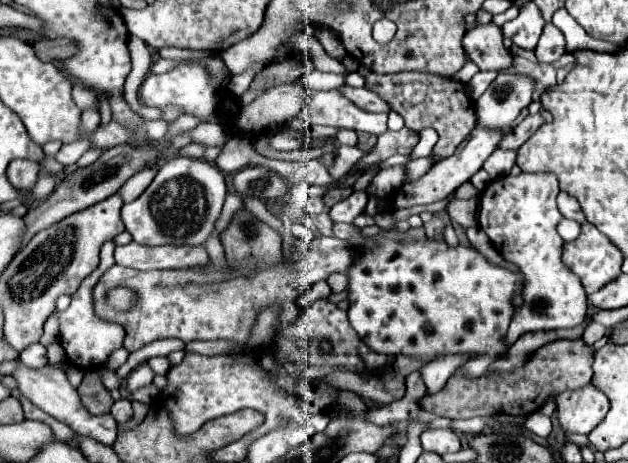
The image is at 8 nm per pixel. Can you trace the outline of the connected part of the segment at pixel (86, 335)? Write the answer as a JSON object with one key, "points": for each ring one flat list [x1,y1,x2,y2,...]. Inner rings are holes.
{"points":[[105,242,103,248,101,248,101,262,97,266,97,270,93,270,79,286,79,290,73,294,73,300,69,304,69,308,65,312,57,312,59,320,61,320,61,346,67,358,78,366,85,370,91,370,91,368,99,368,99,366,105,366,109,354,119,348,123,344,123,336,125,336,125,330,117,324,109,324,109,322,99,322,99,318,93,314,93,298,91,298,91,290,93,286,97,284,97,280,101,278,101,274,105,274,105,270,109,270,115,260,113,260,113,242]]}

